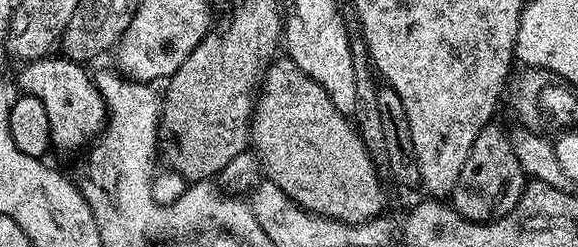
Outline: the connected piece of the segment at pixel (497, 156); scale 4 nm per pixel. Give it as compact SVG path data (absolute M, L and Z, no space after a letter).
M492 123L473 139L469 159L465 159L465 167L461 167L461 179L457 179L457 187L451 192L449 201L467 221L493 221L513 211L524 188L525 174L521 163L517 163L517 155L513 155L508 130Z

